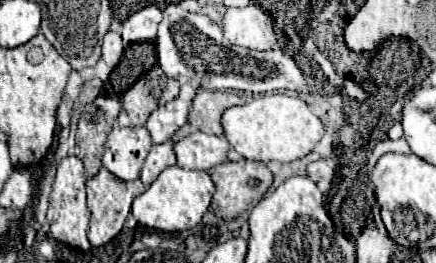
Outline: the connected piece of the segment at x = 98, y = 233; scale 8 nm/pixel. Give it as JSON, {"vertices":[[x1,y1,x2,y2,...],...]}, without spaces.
{"vertices":[[100,169,98,175,86,181,86,193,88,193,88,211,90,211,90,231,88,231,88,241,92,247,106,245,112,241,124,227,124,221,130,213,132,201,144,193,144,185,140,179,136,181,120,181,116,175,112,175,108,169]]}

